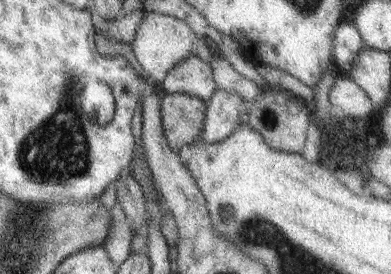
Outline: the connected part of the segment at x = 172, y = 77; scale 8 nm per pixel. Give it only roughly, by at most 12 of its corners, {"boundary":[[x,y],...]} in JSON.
{"boundary":[[197,56],[177,63],[161,82],[167,94],[205,103],[218,89]]}

